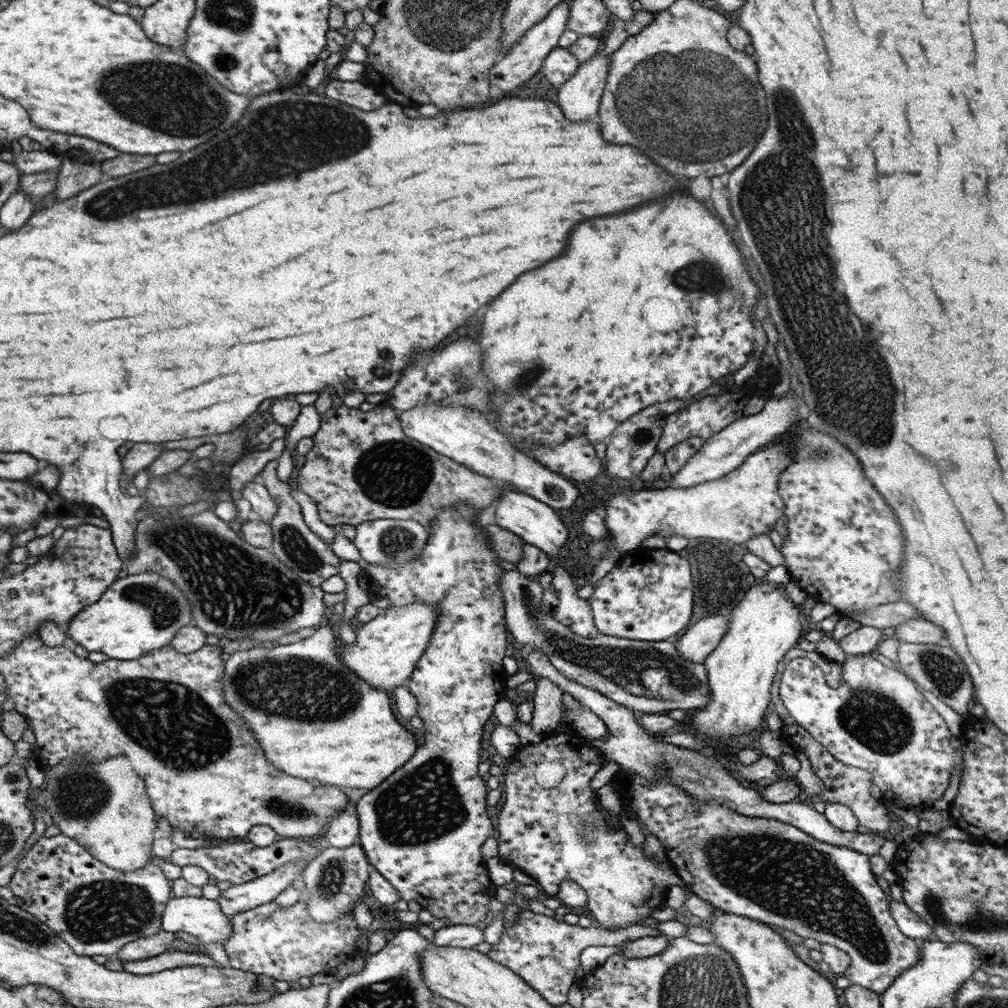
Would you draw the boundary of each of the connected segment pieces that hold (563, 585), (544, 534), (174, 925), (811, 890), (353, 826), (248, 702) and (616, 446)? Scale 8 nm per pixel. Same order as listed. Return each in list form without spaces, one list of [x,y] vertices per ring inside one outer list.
[[[557,565],[554,569],[553,576],[551,590],[558,600],[558,605],[556,605],[551,612],[553,618],[563,626],[568,626],[569,630],[572,630],[572,633],[589,639],[598,637],[601,633],[594,623],[591,606],[587,600],[582,600],[582,598],[578,596],[580,587],[572,582],[570,575],[564,568],[560,567],[560,565]]]
[[[518,489],[502,490],[502,496],[498,500],[495,512],[497,525],[517,534],[525,543],[544,550],[551,559],[562,560],[562,548],[566,544],[568,531],[555,509]]]
[[[174,897],[166,905],[163,916],[163,928],[171,933],[186,932],[197,936],[202,943],[220,942],[230,940],[233,936],[233,924],[230,917],[222,911],[221,904],[217,900],[206,897]]]
[[[656,766],[656,780],[650,782],[645,780],[642,776],[629,774],[626,770],[621,769],[620,774],[612,779],[612,783],[618,785],[622,797],[624,797],[624,804],[632,815],[632,818],[638,821],[638,825],[642,828],[648,829],[653,835],[657,836],[660,843],[664,846],[664,850],[667,855],[667,861],[674,867],[676,875],[682,879],[682,882],[691,889],[691,892],[702,898],[702,900],[708,900],[715,909],[721,909],[726,913],[737,914],[738,916],[750,917],[752,920],[758,920],[764,922],[767,925],[775,928],[785,928],[802,936],[804,938],[814,938],[820,943],[828,943],[844,952],[850,954],[851,963],[848,969],[843,973],[848,978],[850,984],[863,986],[868,990],[875,991],[876,994],[881,995],[885,990],[890,988],[890,984],[894,982],[902,974],[906,972],[908,968],[916,966],[918,960],[920,960],[920,943],[914,939],[908,938],[902,931],[896,926],[896,922],[893,916],[890,914],[890,900],[884,889],[878,885],[878,878],[874,876],[869,864],[869,858],[865,854],[860,854],[856,850],[850,850],[848,846],[832,846],[826,844],[826,842],[820,842],[816,838],[812,838],[806,832],[802,832],[799,828],[792,826],[791,824],[782,822],[778,819],[769,819],[764,817],[749,817],[734,810],[728,809],[718,802],[696,802],[688,792],[680,790],[678,786],[670,784],[668,780],[670,775],[670,768],[668,766]]]
[[[345,809],[329,822],[323,840],[324,845],[336,848],[346,848],[357,844],[359,840],[358,817]]]
[[[322,626],[310,637],[288,646],[277,645],[272,649],[260,646],[232,653],[225,662],[225,698],[238,714],[246,718],[246,722],[250,722],[265,754],[270,756],[269,761],[278,770],[306,780],[316,778],[330,787],[370,790],[404,766],[414,756],[418,742],[414,734],[396,720],[386,692],[370,686],[341,662],[336,640],[330,627]]]
[[[653,404],[640,410],[633,417],[628,417],[620,426],[614,429],[606,441],[606,472],[614,478],[636,478],[644,470],[657,446],[666,424],[667,415],[662,413],[658,404]]]

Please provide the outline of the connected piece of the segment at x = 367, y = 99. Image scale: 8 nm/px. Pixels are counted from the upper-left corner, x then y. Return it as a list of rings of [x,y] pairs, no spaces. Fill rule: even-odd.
[[[335,78],[326,84],[324,90],[328,98],[348,103],[350,107],[358,107],[366,112],[377,110],[388,102],[386,96],[360,81],[348,82]]]

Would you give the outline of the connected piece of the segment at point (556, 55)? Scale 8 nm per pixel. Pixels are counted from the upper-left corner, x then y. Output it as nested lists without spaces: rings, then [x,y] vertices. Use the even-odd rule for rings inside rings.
[[[558,46],[546,55],[541,70],[548,82],[559,87],[578,70],[580,65],[581,62],[570,50]]]

